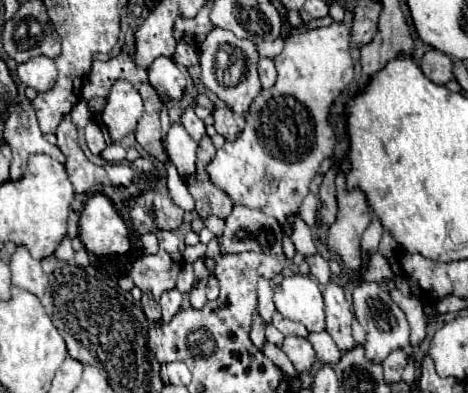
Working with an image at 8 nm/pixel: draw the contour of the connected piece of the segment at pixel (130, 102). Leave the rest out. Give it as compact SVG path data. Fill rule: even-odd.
M117 81L111 87L105 111L97 117L99 125L105 125L111 139L117 141L125 135L131 135L137 127L137 121L143 111L141 95L127 81Z

